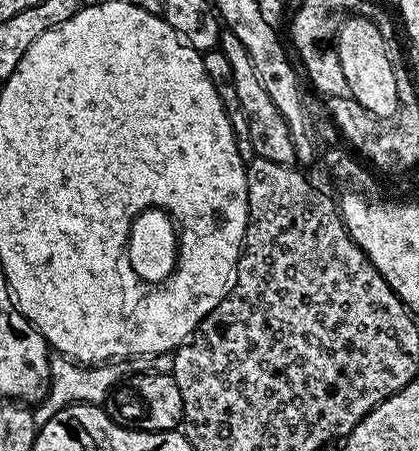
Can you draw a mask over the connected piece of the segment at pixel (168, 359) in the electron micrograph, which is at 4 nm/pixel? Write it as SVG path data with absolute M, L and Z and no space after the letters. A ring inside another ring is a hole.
M168 353L150 357L135 357L130 362L108 361L98 365L84 365L76 363L75 360L67 358L66 355L52 354L51 385L47 389L47 394L43 396L41 402L34 408L35 426L36 428L45 426L54 415L61 413L61 409L70 407L72 403L102 404L107 396L132 372L166 375L173 369L174 360L174 354Z

